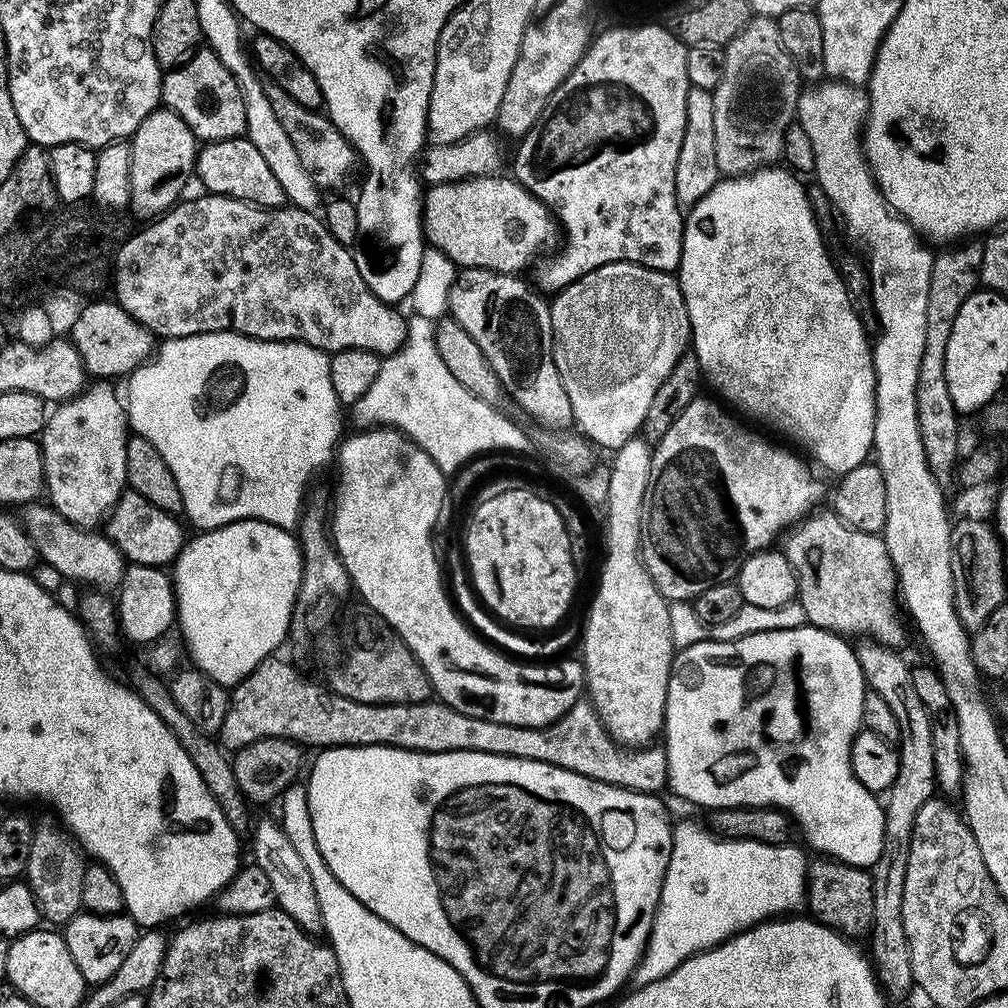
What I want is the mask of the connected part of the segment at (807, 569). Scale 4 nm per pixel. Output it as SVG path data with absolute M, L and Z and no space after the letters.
M831 510L813 511L783 537L784 557L796 575L796 594L802 610L806 610L808 624L845 638L871 638L887 648L899 649L904 640L904 624L896 617L898 581L896 568L884 544L883 535L851 528Z

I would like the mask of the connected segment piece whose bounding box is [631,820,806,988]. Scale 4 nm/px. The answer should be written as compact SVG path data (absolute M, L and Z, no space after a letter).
M692 820L685 824L677 823L673 827L670 862L666 866L666 878L662 882L662 894L648 935L648 945L632 971L631 983L635 987L658 982L696 952L705 952L707 948L718 946L737 932L745 932L747 928L762 924L765 920L795 913L792 911L805 903L806 859L803 847L795 848L792 842L763 844L757 840L717 838L711 831L708 832L703 832Z

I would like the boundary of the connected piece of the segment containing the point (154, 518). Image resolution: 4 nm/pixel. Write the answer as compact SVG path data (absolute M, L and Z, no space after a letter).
M125 490L106 517L106 535L125 561L159 568L171 565L186 543L184 528L176 520L179 519L173 513L158 510L158 506L150 506L142 494Z

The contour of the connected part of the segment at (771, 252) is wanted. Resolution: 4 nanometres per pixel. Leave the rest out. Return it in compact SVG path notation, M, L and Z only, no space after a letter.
M769 166L760 168L757 172L750 172L746 176L717 180L716 185L701 200L687 209L678 283L684 295L688 321L692 327L690 348L696 353L701 373L706 377L707 383L709 380L733 404L733 409L741 408L746 415L777 428L782 435L793 440L791 443L801 453L807 454L813 461L816 459L826 471L833 472L833 477L839 478L844 473L854 470L854 466L865 463L873 451L876 375L872 365L872 344L870 336L864 333L864 324L860 321L859 314L852 309L853 297L844 284L843 275L838 268L836 272L831 258L828 257L828 248L824 245L820 224L812 213L808 192L800 185L799 179L801 180L801 177L787 167Z

